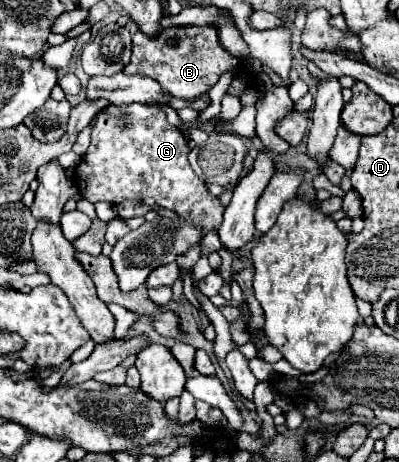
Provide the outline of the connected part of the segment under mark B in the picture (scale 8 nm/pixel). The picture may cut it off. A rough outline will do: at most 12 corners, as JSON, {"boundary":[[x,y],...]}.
{"boundary":[[215,25],[133,35],[125,75],[195,101],[223,73],[259,77],[219,43]]}

